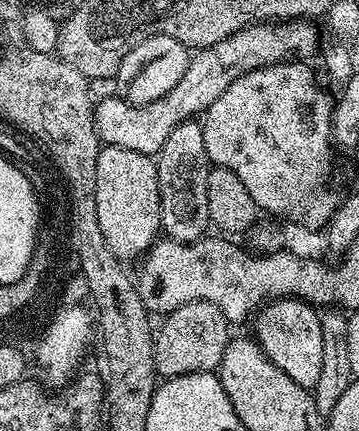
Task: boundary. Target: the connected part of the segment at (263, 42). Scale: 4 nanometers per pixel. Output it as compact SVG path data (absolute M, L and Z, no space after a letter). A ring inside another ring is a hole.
M302 19L288 23L254 23L236 29L227 39L215 43L206 49L196 50L190 56L187 71L183 71L183 79L163 99L155 99L155 103L133 105L122 97L110 95L96 102L93 111L93 125L102 142L115 147L127 147L131 151L139 151L155 155L167 143L167 135L179 127L179 123L194 120L235 83L245 73L256 69L265 69L268 65L289 63L294 59L309 59L317 49L317 29L312 20Z

